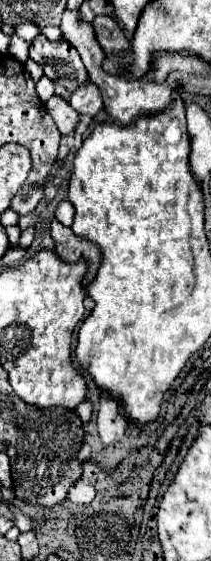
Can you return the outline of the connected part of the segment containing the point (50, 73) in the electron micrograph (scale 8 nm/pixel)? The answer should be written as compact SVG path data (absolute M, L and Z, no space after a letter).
M38 35L30 45L30 59L44 67L46 77L68 91L74 91L88 79L78 51L66 39L50 41L46 35Z

